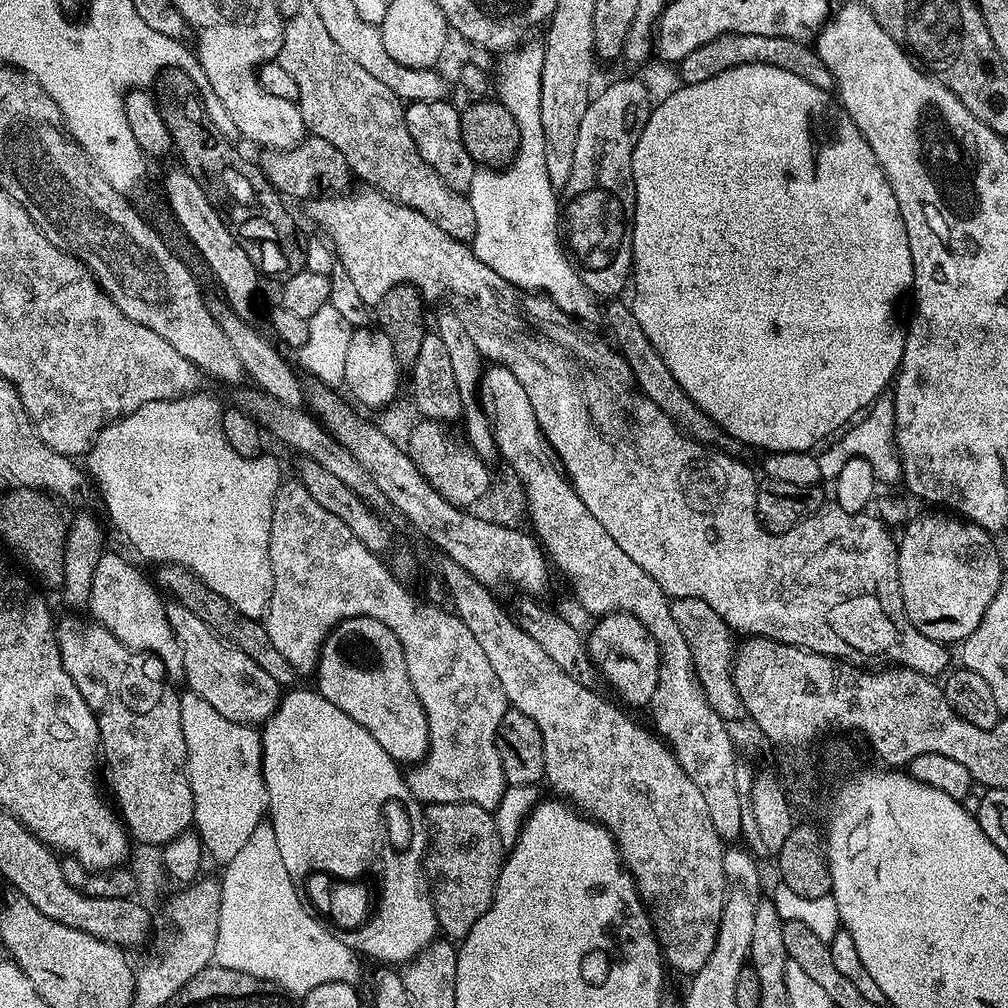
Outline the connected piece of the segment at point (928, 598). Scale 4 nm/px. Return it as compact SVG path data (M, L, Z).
M952 514L944 515L948 516L920 516L917 520L915 518L909 519L903 529L903 531L905 530L904 537L899 537L896 557L898 558L898 570L900 571L900 593L910 622L914 622L916 629L922 634L926 634L926 638L934 638L939 644L945 646L956 646L963 642L967 636L974 634L974 630L978 630L978 622L982 622L982 614L986 614L986 606L990 606L990 601L994 599L994 594L998 594L1002 569L1000 569L1000 552L996 549L995 542L992 541L995 539L985 528L980 528L973 524L972 521L957 518Z

